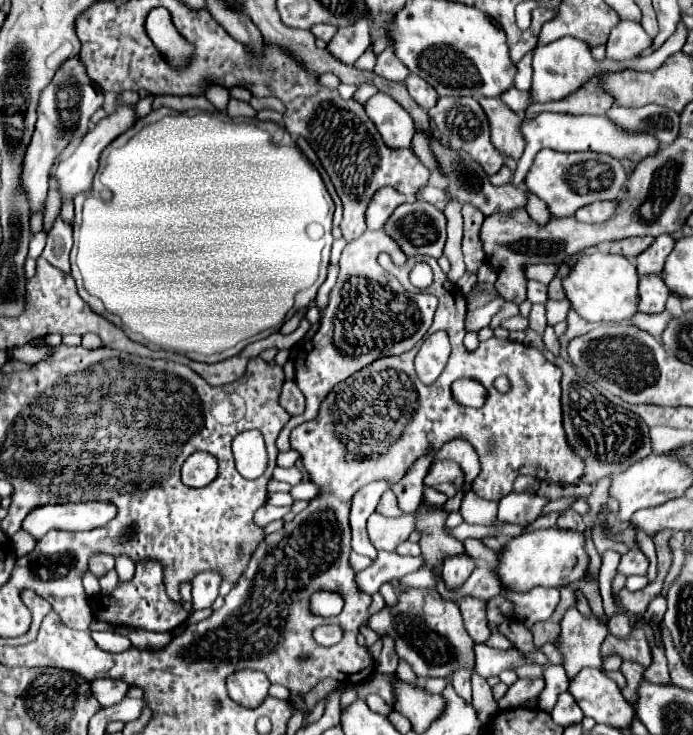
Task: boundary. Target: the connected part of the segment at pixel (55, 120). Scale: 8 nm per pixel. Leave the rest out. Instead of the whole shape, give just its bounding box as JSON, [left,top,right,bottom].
[22,57,104,213]

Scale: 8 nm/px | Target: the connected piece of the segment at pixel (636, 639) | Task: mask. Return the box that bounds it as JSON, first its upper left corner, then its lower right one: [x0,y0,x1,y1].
[600,627,652,667]

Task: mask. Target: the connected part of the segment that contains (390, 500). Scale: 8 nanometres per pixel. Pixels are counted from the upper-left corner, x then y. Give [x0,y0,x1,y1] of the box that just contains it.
[376,489,402,517]

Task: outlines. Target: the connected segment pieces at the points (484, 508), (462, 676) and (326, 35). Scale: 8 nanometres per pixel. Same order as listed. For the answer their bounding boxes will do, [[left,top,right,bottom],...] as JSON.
[[460,491,496,525],[452,669,472,703],[312,23,336,41]]

